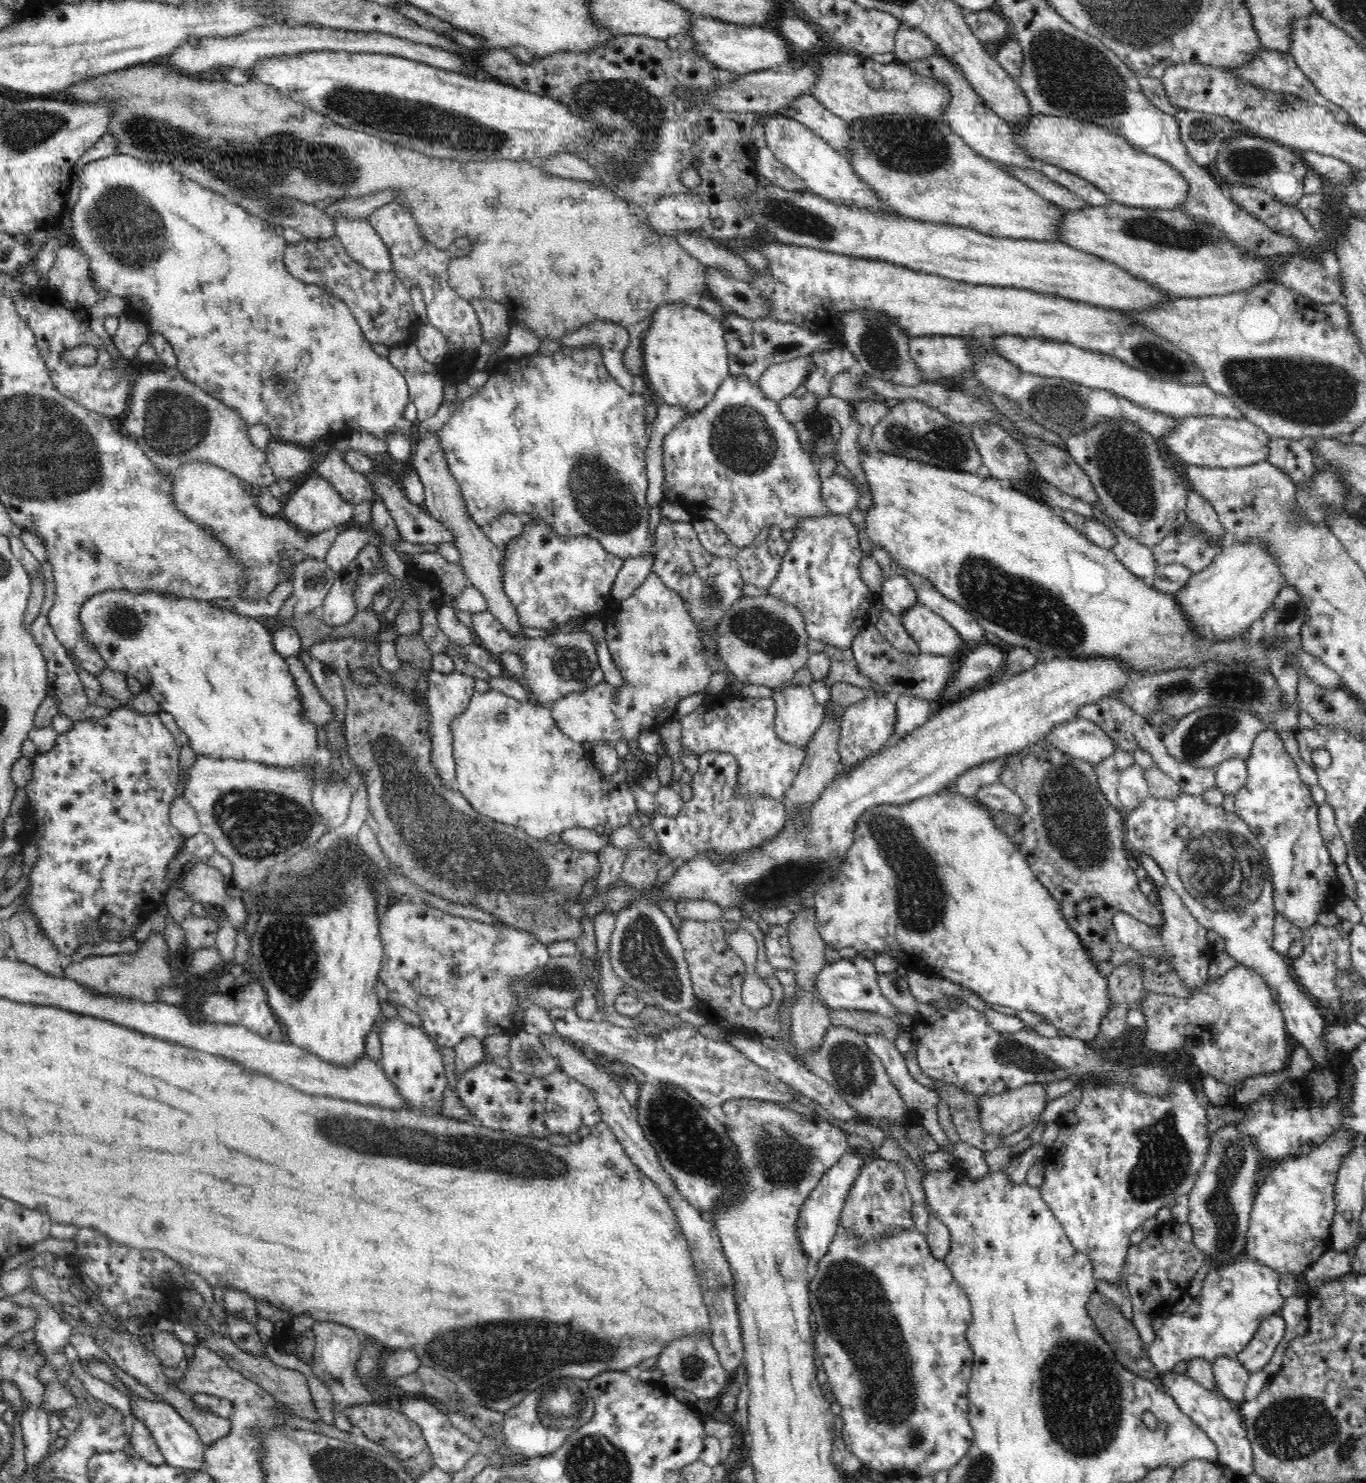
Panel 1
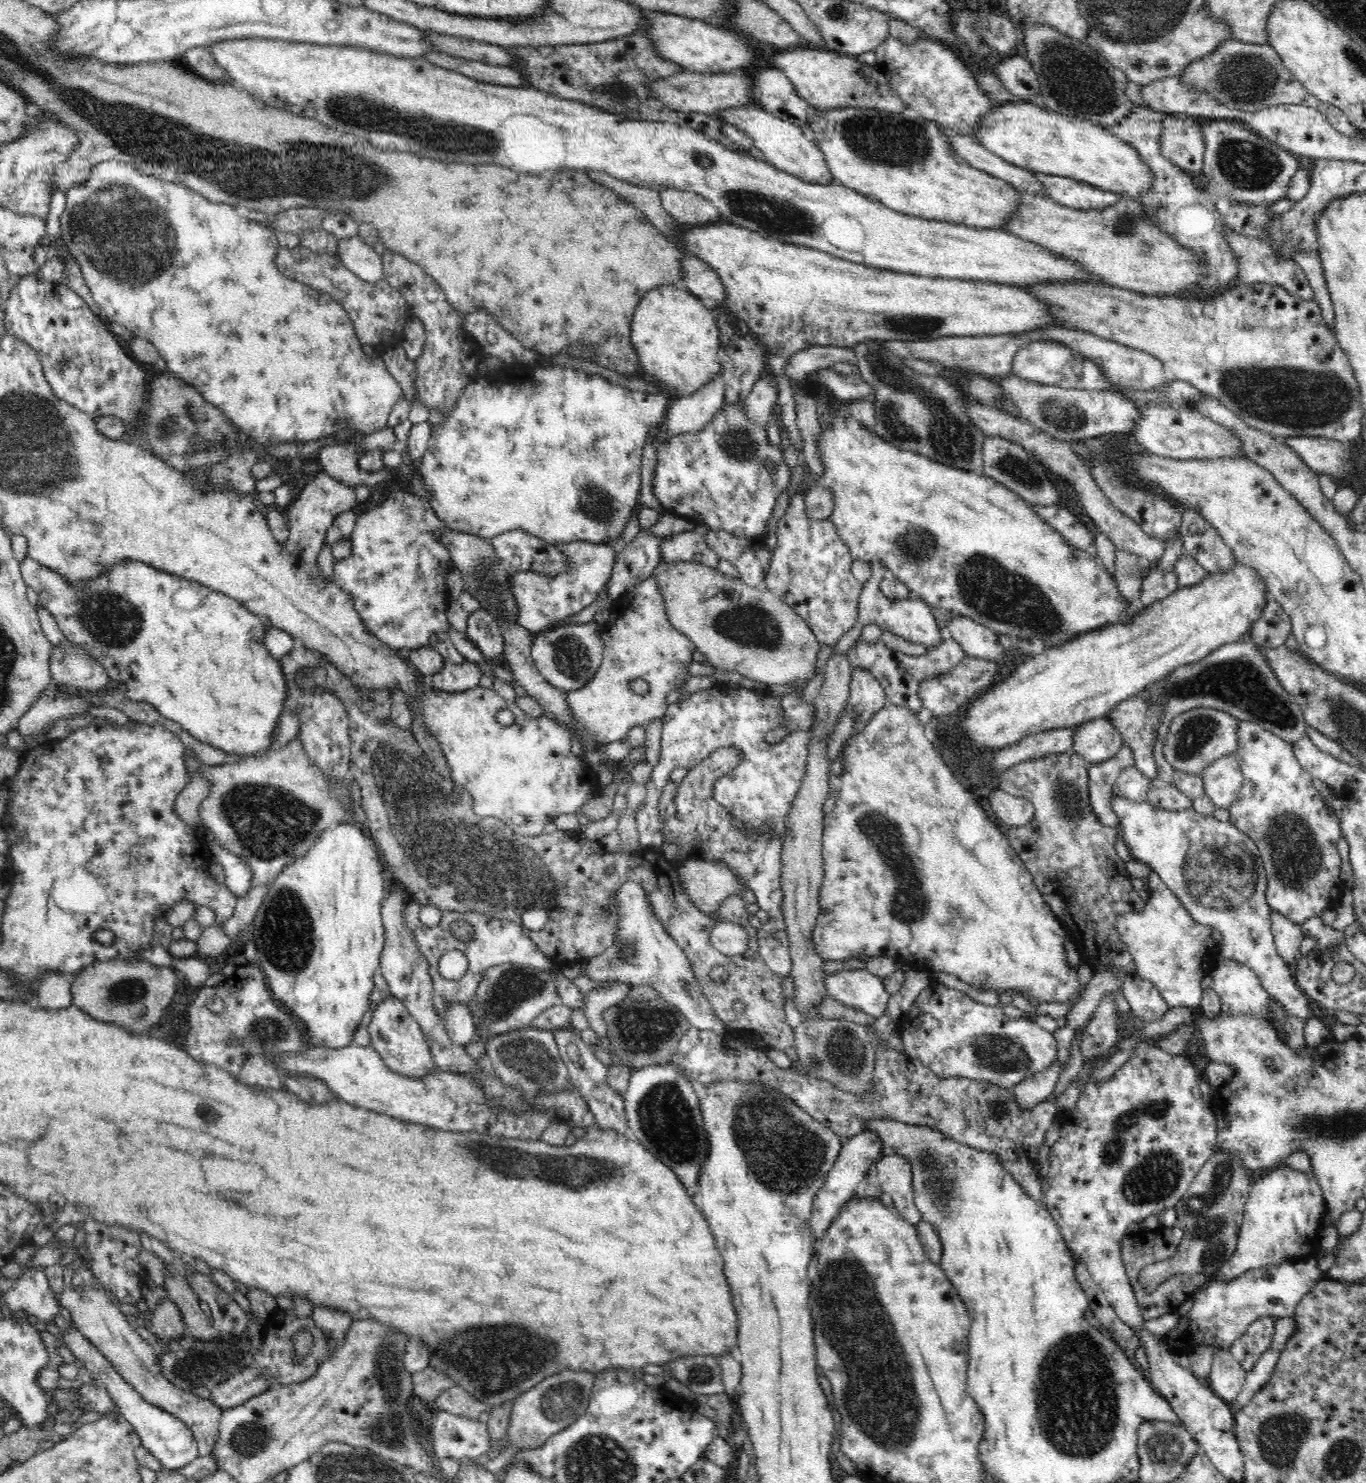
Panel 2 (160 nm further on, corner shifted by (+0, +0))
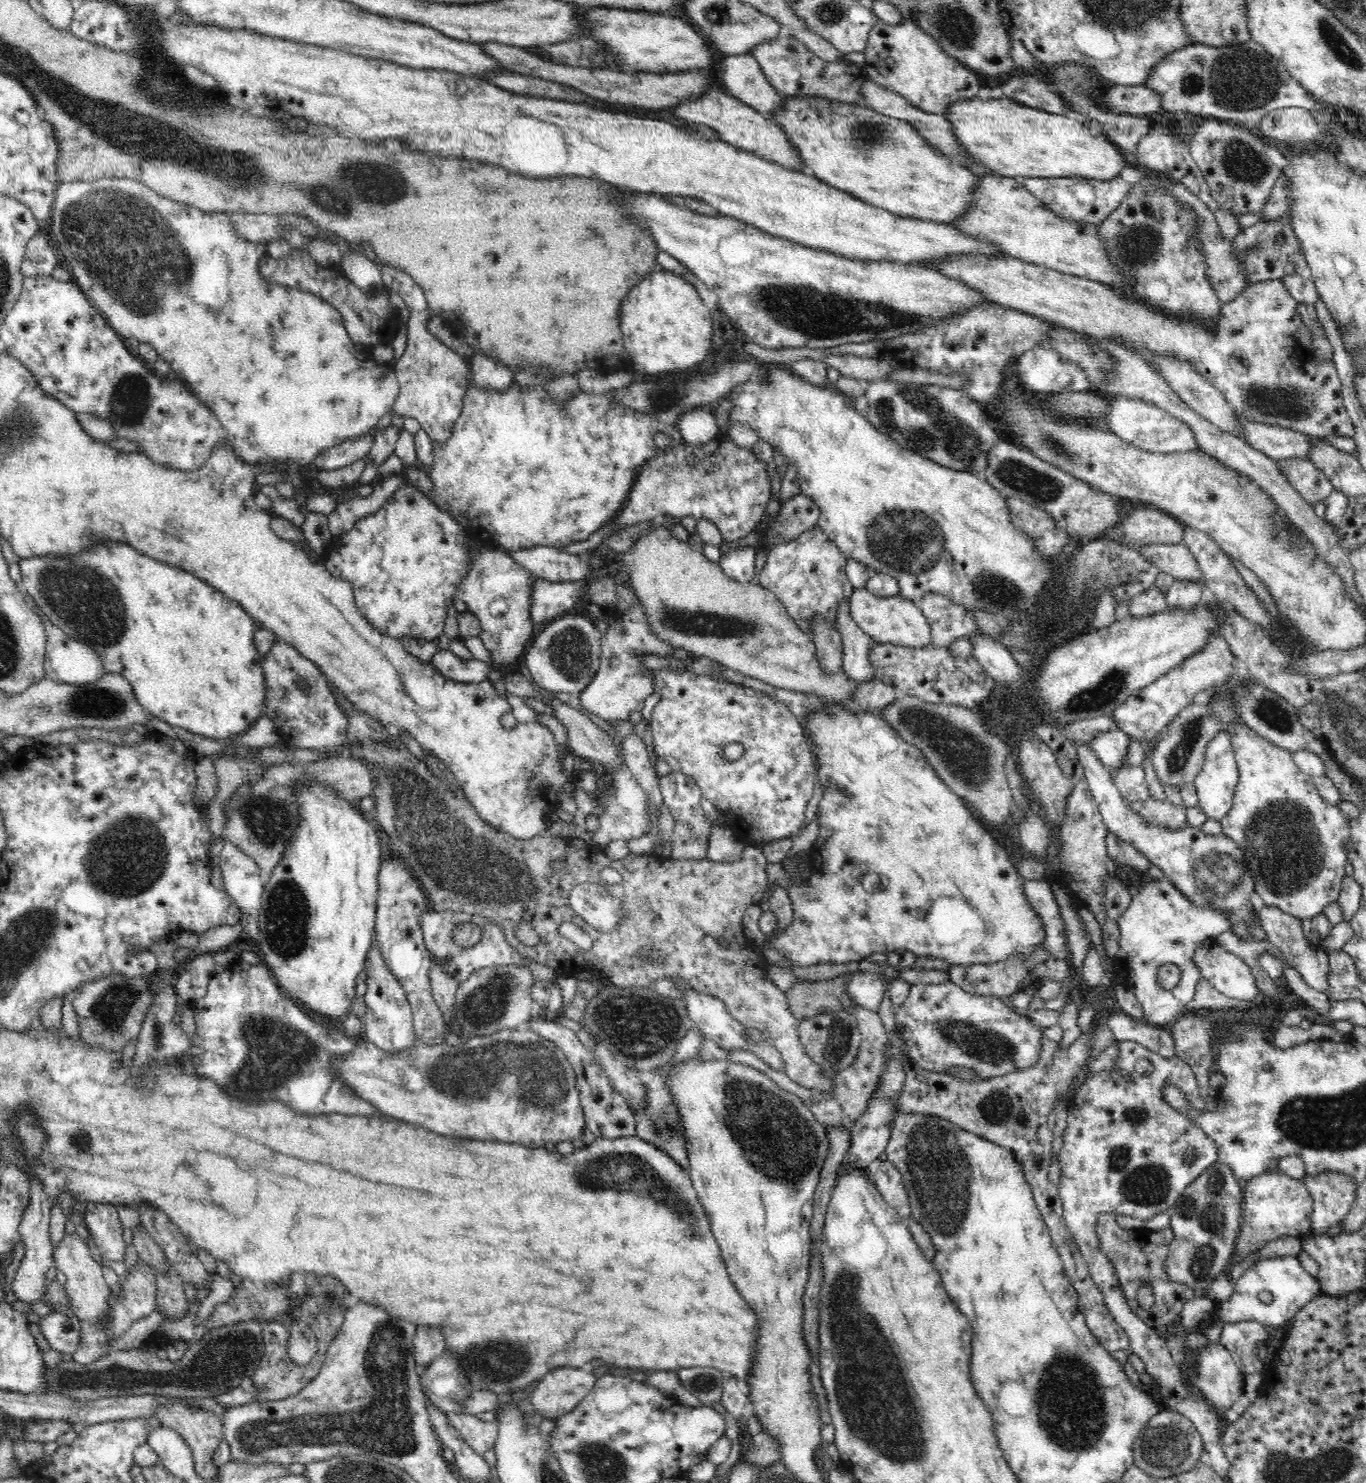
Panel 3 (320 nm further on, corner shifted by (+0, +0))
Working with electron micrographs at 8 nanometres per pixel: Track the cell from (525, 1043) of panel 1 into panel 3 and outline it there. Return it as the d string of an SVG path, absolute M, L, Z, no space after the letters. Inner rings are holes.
M525 1026L473 1036L455 1046L417 1042L395 1053L387 1053L362 1038L350 1054L334 1060L332 1065L340 1075L340 1081L352 1087L360 1099L372 1103L377 1111L424 1127L442 1137L458 1136L492 1142L500 1140L540 1148L545 1142L572 1142L582 1136L587 1126L572 1063L556 1043L538 1036Z

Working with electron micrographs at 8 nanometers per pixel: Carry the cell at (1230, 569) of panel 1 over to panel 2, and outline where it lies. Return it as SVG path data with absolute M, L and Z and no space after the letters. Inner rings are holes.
M1234 562L1232 570L1228 572L1216 572L1216 574L1210 574L1206 576L1204 580L1200 580L1200 584L1194 584L1194 586L1186 586L1186 588L1179 588L1176 592L1170 594L1164 598L1164 600L1156 601L1150 606L1143 607L1141 611L1137 612L1137 615L1126 622L1119 622L1116 624L1107 624L1105 627L1097 628L1095 631L1085 632L1075 637L1072 637L1068 642L1063 645L1052 645L1043 651L1041 654L1035 656L1029 656L1022 663L1017 665L1013 673L1004 679L1004 681L994 687L992 690L983 693L976 700L963 708L961 711L962 720L960 723L955 723L952 726L948 726L944 738L938 743L935 743L936 748L939 751L943 751L949 747L951 750L955 750L956 753L960 749L970 748L970 750L979 750L979 754L991 755L996 750L1003 749L1004 747L1010 747L1013 744L1019 743L1020 740L1027 736L1038 734L1044 731L1051 731L1057 728L1070 728L1078 727L1091 719L1107 718L1109 712L1122 700L1133 697L1135 694L1143 692L1149 685L1155 684L1164 678L1167 678L1171 673L1174 673L1178 667L1186 664L1192 664L1202 660L1205 656L1208 656L1211 652L1218 650L1221 646L1230 644L1237 641L1239 636L1247 635L1251 630L1253 623L1258 620L1267 605L1267 599L1265 596L1268 594L1265 582L1259 578L1256 571L1249 566L1238 564Z

